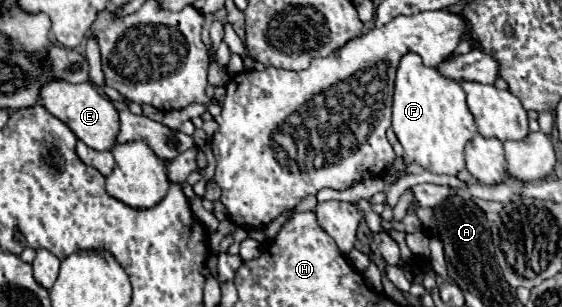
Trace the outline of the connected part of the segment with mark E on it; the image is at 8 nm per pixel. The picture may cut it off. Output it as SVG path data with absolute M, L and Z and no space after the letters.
M55 80L41 88L41 104L59 120L63 120L81 142L85 142L93 150L113 150L119 134L119 112L109 98L95 92L91 84L65 84L63 80Z

